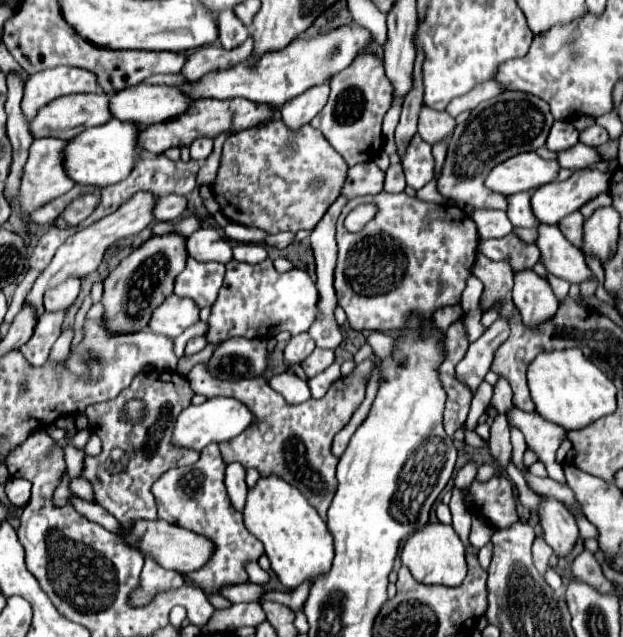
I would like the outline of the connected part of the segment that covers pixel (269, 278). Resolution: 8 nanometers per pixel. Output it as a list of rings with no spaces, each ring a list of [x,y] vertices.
[[[267,258],[259,264],[245,264],[231,260],[227,262],[225,282],[221,286],[219,298],[211,308],[207,320],[205,338],[211,344],[223,342],[227,338],[273,338],[287,330],[293,336],[309,330],[317,314],[317,288],[305,270],[293,268],[279,274],[273,262]]]

